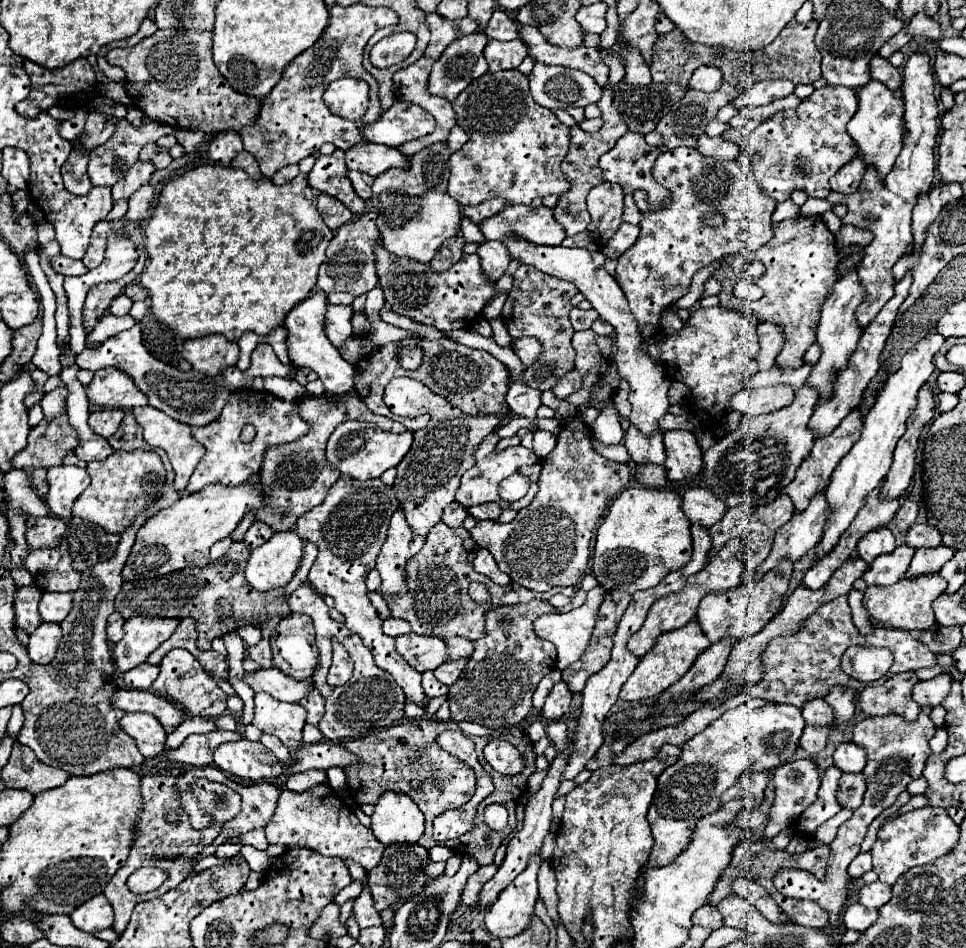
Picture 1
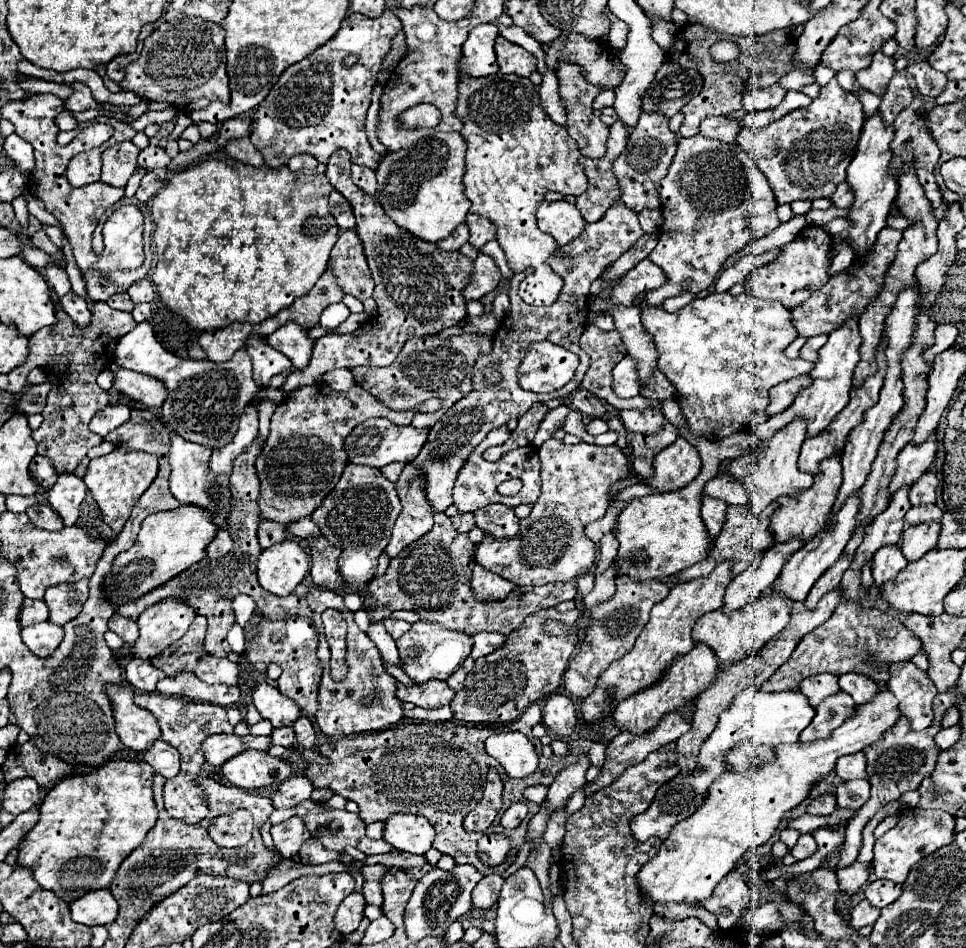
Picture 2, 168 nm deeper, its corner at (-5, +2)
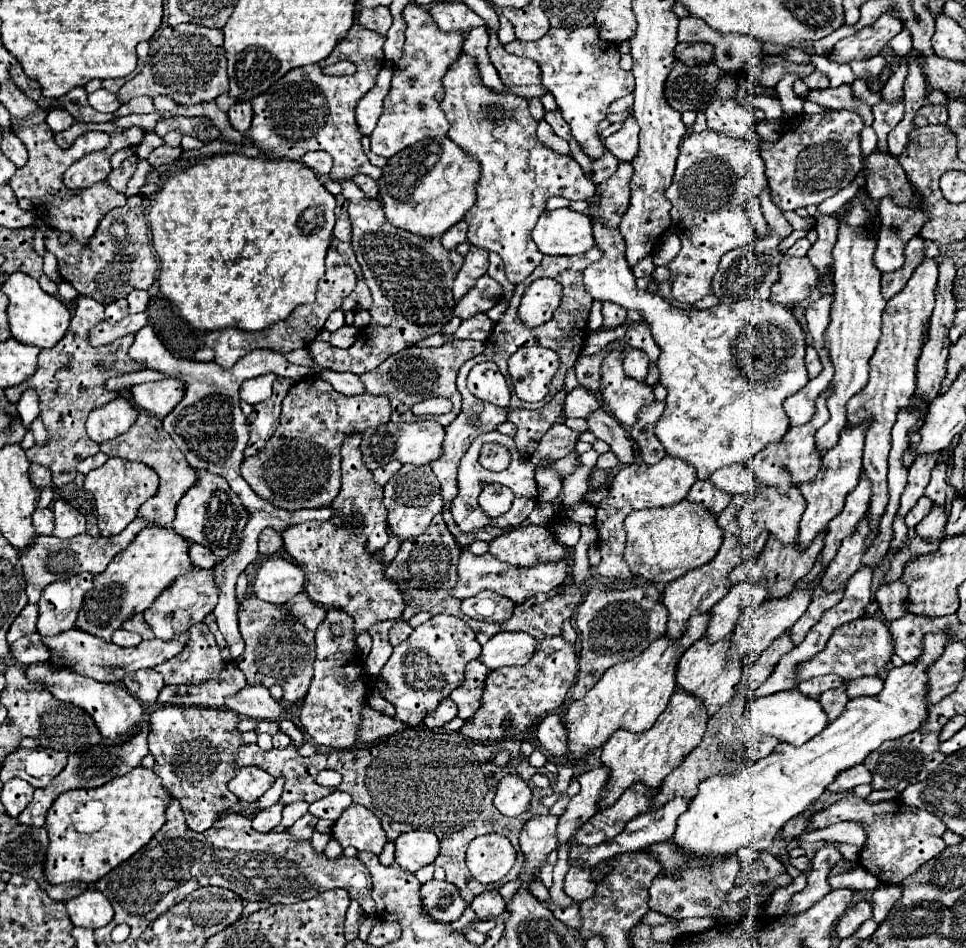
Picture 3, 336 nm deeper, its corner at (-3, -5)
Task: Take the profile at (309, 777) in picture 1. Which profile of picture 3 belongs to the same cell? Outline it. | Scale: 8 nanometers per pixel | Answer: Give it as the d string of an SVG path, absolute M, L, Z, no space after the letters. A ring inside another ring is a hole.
M278 801L278 803L274 803L272 807L258 811L258 815L252 819L252 827L254 827L256 831L268 833L270 829L274 829L274 827L280 823L280 815L282 815L282 809L284 809L284 807L286 807L286 805Z

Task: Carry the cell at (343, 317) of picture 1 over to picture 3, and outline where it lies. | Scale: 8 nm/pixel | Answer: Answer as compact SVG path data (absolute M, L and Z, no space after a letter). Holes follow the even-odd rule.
M336 309L336 311L326 319L324 331L334 333L334 331L338 331L340 327L344 327L344 311L342 311L342 309Z

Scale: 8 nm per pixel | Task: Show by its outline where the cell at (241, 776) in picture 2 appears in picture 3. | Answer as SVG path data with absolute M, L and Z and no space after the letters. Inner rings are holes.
M238 767L234 779L228 781L228 789L244 801L258 801L266 791L268 785L274 783L274 777L260 767Z

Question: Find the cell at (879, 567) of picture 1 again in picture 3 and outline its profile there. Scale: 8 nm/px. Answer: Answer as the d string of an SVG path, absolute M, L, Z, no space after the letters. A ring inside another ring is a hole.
M932 507L932 515L928 515L928 519L922 519L916 525L916 535L928 543L938 545L944 539L944 527L946 527L946 511L944 507Z

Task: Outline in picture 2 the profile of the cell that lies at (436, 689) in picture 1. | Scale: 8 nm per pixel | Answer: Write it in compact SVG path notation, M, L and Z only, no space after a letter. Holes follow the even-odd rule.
M430 680L422 686L404 685L398 681L396 696L402 702L412 702L428 710L428 708L440 708L440 706L450 704L450 700L454 698L454 690L450 690L448 684L442 680Z

